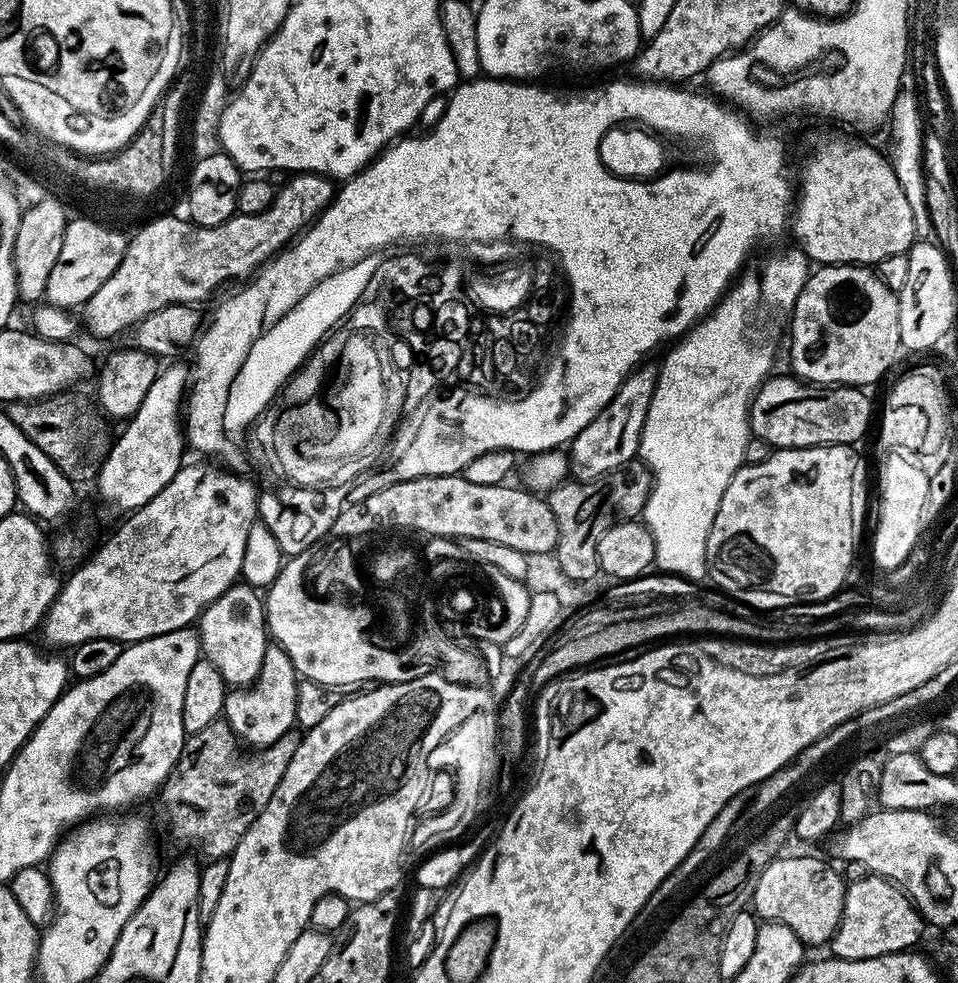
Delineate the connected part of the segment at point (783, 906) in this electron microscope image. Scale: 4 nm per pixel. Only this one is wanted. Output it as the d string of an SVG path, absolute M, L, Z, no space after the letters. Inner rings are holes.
M777 855L762 870L750 892L751 907L761 921L790 926L804 945L827 945L842 918L846 880L816 856L784 855Z

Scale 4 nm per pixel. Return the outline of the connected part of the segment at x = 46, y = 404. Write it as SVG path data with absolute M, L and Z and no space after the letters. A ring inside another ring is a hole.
M57 393L33 402L13 401L6 411L11 421L53 460L64 476L79 484L93 481L99 475L111 449L112 433L104 424L103 413L96 409L95 401L74 393Z

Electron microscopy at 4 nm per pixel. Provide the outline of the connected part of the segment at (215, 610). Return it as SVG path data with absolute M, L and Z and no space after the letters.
M237 582L214 602L204 607L198 621L200 647L207 660L216 665L225 685L251 685L262 670L263 656L270 645L266 627L266 604L261 593L251 584Z

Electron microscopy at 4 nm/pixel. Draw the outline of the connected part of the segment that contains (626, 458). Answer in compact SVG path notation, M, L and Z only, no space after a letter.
M648 362L637 367L632 375L624 379L618 394L610 398L610 402L596 415L594 422L590 422L590 426L586 426L572 439L570 472L577 481L597 480L607 472L618 470L624 464L631 464L637 459L640 435L650 402L654 398L657 375L655 363L652 365L652 362Z

